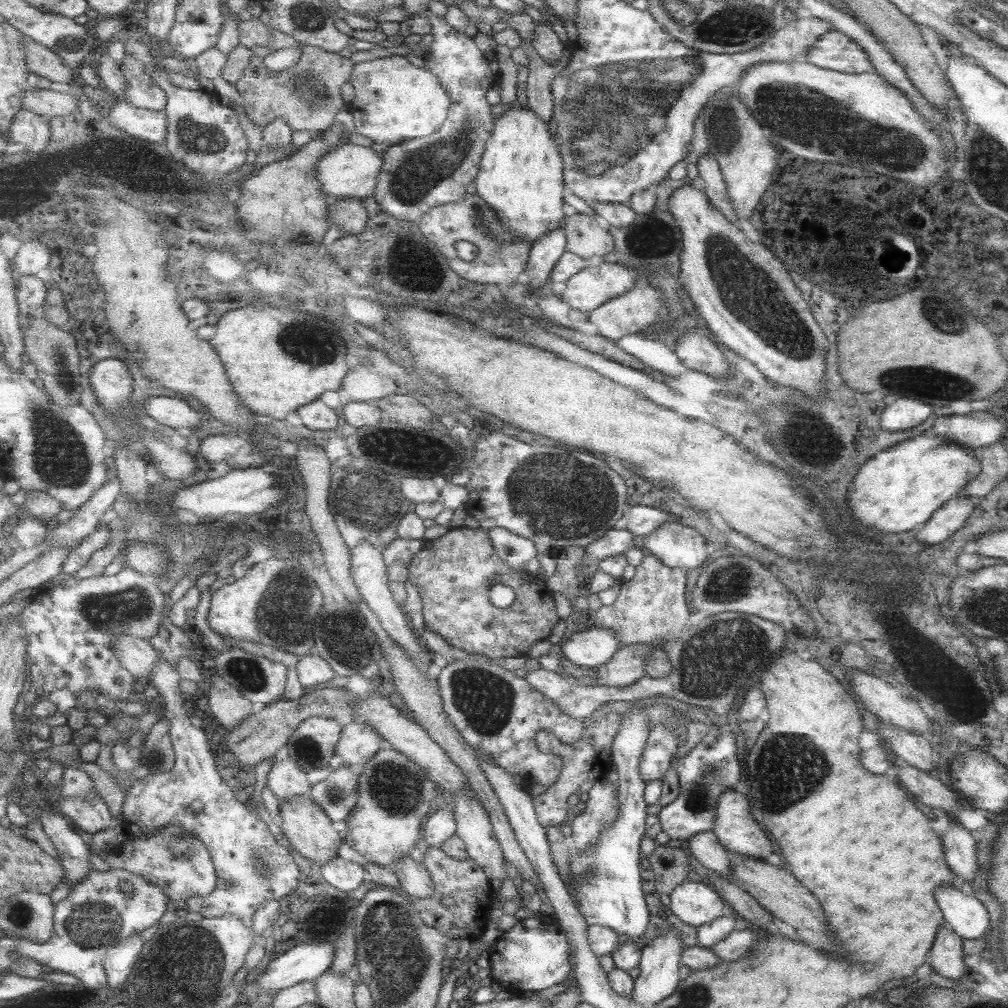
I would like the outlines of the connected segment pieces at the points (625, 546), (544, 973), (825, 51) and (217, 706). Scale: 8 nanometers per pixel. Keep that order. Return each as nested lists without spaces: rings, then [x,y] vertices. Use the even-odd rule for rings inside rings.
[[[609,530],[603,538],[595,540],[587,548],[587,562],[603,562],[615,556],[623,556],[633,548],[639,548],[641,542],[629,530]]]
[[[531,914],[529,918],[521,920],[513,930],[503,934],[501,944],[493,946],[493,960],[491,960],[491,978],[493,982],[501,984],[505,990],[531,990],[539,994],[543,990],[555,988],[567,982],[573,974],[573,956],[569,954],[569,942],[565,936],[555,936],[541,924],[541,914]]]
[[[829,30],[819,36],[819,40],[807,50],[805,62],[825,68],[825,70],[835,70],[843,74],[863,74],[871,62],[863,54],[863,50],[849,40],[849,36]]]
[[[221,674],[211,676],[211,686],[207,692],[207,708],[219,720],[221,726],[233,730],[241,726],[249,716],[253,716],[253,702],[241,694],[241,690],[227,684]]]

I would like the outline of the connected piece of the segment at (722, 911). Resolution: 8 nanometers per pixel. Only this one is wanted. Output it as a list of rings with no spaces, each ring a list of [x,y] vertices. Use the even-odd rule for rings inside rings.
[[[703,880],[677,886],[667,898],[667,904],[675,916],[695,928],[707,926],[727,914],[723,896],[719,896],[719,892],[715,892],[715,888]]]

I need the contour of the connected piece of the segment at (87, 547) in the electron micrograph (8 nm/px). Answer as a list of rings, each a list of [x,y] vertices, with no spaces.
[[[105,520],[105,522],[101,522],[101,526],[97,528],[97,532],[91,538],[85,538],[83,544],[79,544],[77,548],[71,550],[71,556],[63,564],[63,574],[67,574],[67,576],[77,574],[85,564],[89,564],[89,560],[93,558],[93,554],[97,550],[103,550],[109,546],[109,540],[111,540],[111,532],[107,530],[107,520]]]

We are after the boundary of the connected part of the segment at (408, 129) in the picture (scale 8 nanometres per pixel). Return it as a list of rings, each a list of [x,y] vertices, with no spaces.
[[[405,56],[377,58],[355,64],[355,72],[349,80],[355,86],[355,100],[349,104],[349,112],[355,118],[355,134],[371,138],[375,144],[399,146],[407,140],[419,140],[433,136],[443,128],[451,114],[451,94],[443,88],[439,78],[409,64]]]

